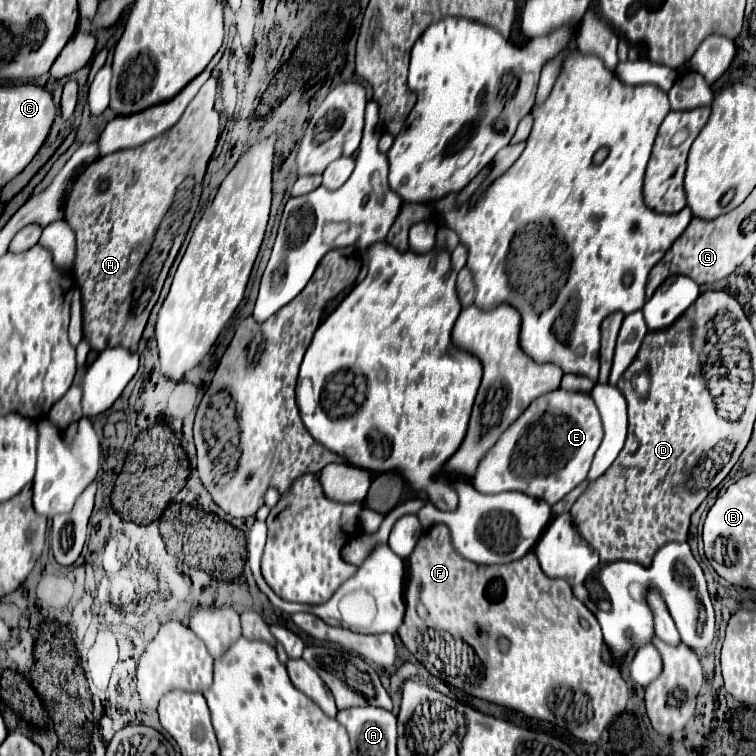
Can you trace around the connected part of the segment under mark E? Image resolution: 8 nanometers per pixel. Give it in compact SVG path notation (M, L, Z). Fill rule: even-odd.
M555 389L535 399L529 409L511 423L511 427L479 461L471 485L479 493L521 491L555 505L587 479L601 439L603 427L591 395Z

